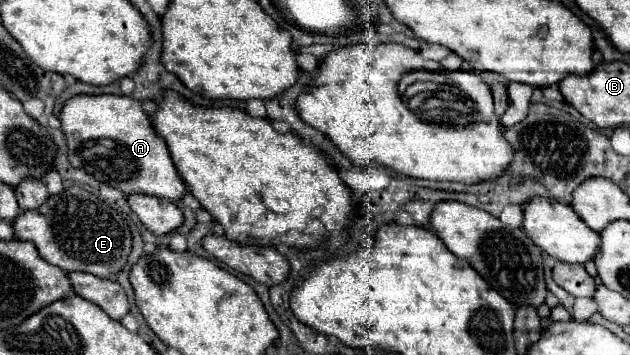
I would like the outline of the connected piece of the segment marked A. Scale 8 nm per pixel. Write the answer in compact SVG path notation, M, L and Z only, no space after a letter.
M74 96L60 114L68 140L68 160L84 168L98 182L122 190L124 194L148 194L178 202L188 194L188 186L178 174L166 142L156 134L150 114L130 96Z

